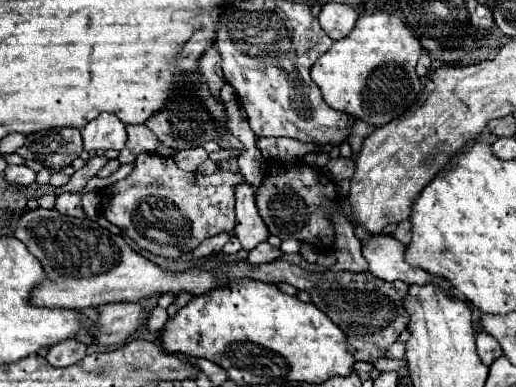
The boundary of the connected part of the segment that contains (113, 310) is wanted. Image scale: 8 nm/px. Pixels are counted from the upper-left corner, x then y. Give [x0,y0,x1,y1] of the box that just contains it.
[94,303,148,345]

